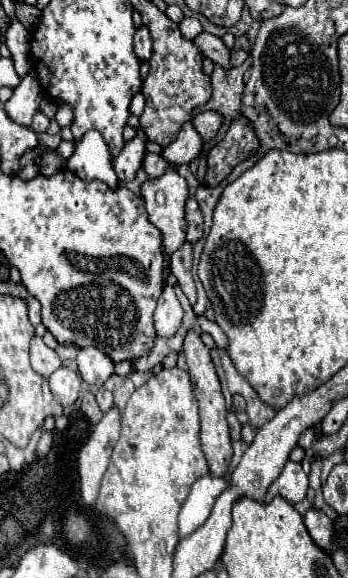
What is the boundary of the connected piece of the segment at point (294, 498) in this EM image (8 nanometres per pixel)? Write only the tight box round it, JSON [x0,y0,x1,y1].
[264,461,308,505]

